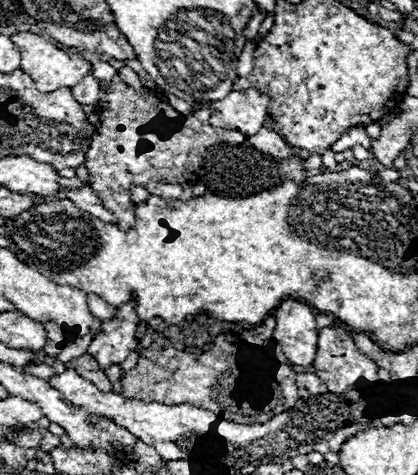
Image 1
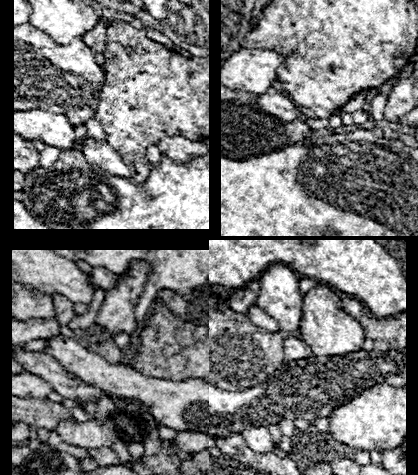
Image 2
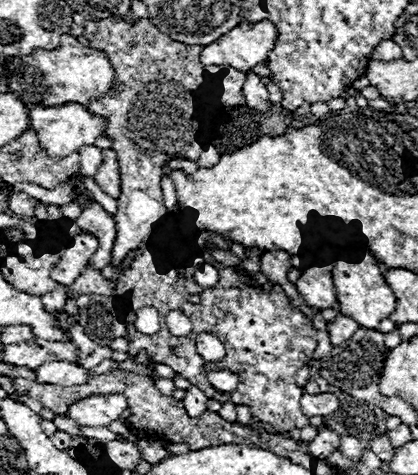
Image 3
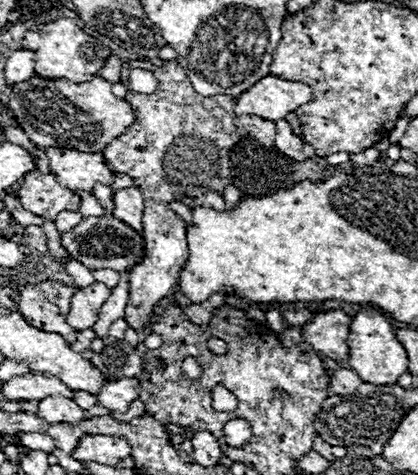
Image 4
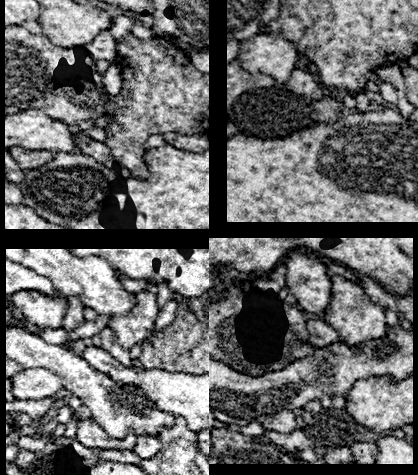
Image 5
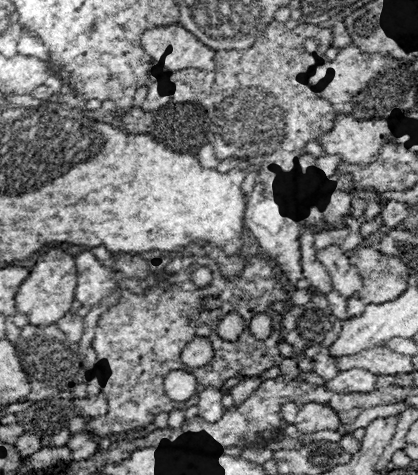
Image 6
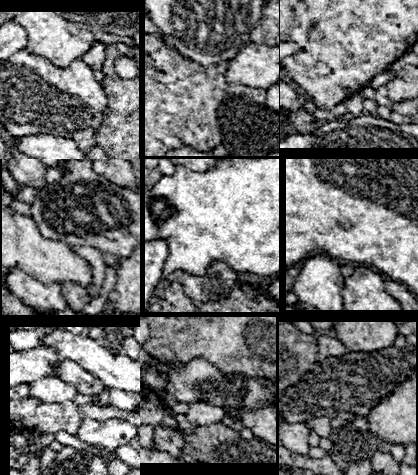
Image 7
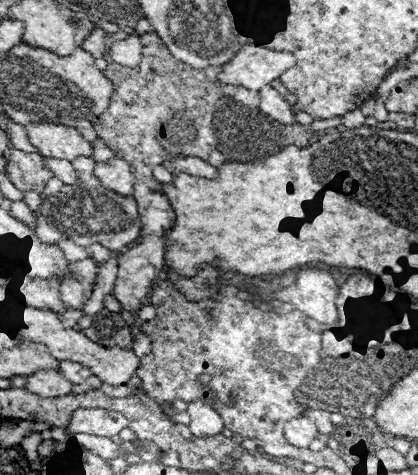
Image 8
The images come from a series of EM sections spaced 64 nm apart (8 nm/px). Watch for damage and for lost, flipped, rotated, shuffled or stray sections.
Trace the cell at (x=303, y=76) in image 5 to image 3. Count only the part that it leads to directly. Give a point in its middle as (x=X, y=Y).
(x=257, y=95)

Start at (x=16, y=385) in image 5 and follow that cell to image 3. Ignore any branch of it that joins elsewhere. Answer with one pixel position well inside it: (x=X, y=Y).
(x=63, y=373)

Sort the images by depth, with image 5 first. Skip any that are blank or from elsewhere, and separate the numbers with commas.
5, 1, 2, 7, 8, 4, 6, 3

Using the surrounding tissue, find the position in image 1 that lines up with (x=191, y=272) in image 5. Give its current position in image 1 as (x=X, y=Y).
(x=170, y=301)

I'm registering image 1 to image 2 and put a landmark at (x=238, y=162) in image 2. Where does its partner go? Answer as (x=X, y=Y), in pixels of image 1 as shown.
(x=230, y=202)

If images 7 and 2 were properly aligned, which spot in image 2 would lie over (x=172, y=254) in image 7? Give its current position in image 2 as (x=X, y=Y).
(x=158, y=271)

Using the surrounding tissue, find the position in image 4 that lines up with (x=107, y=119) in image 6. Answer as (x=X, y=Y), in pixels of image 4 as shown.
(x=335, y=174)

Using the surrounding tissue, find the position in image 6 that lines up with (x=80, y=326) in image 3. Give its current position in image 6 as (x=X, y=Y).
(x=328, y=333)

